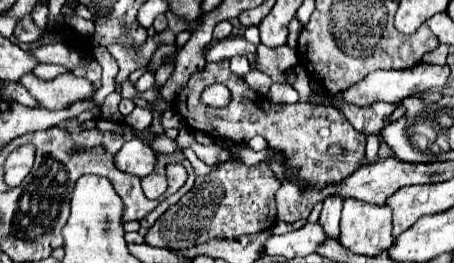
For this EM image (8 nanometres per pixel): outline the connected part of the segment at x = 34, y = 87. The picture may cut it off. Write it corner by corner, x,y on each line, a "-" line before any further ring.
30,74
30,76
24,76
22,84
30,90
32,96
40,98
42,108
48,108
48,110
62,110
66,108
66,104
92,96
92,88
94,88
88,80
76,78
72,74
62,74
50,82

